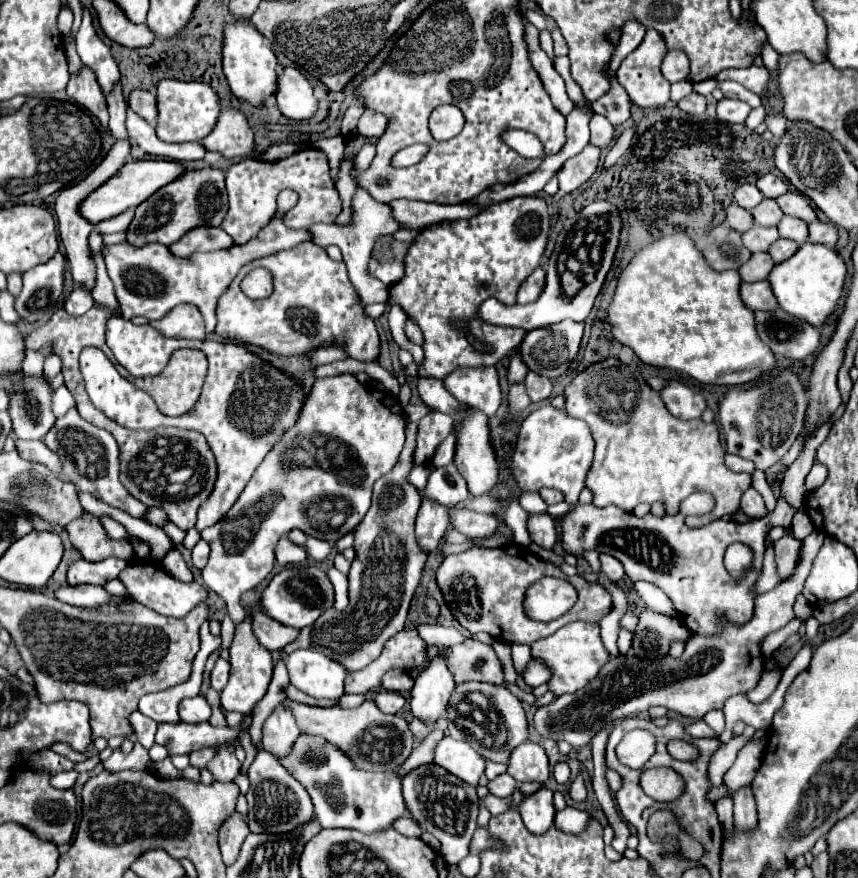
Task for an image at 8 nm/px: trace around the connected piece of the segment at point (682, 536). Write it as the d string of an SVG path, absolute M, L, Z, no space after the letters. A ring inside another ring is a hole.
M780 494L777 506L772 514L754 522L736 522L736 520L714 520L702 528L688 528L684 516L654 516L648 512L638 518L632 512L626 512L618 506L596 508L594 504L578 506L562 524L562 546L566 552L578 556L578 548L598 548L598 552L618 558L632 582L646 580L666 592L674 602L674 608L682 614L686 626L694 634L714 632L718 628L718 618L734 620L744 624L754 612L754 584L762 572L764 558L764 536L768 526L791 525L798 510ZM732 542L744 542L756 552L756 572L744 576L738 584L724 568L724 548Z

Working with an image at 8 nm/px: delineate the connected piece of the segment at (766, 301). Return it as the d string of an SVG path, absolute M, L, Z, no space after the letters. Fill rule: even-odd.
M768 280L762 282L744 282L740 288L740 296L744 304L752 310L778 310L778 302L774 298L772 286Z

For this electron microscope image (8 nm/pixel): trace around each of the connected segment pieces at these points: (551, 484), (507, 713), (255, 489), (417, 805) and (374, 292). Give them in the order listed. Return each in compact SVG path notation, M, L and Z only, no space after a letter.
M546 404L524 420L512 456L512 468L520 490L556 488L564 492L568 504L576 504L580 492L586 488L586 474L592 466L592 458L594 440L588 424Z
M466 682L456 686L448 704L448 732L454 740L468 742L480 756L492 762L508 764L508 758L516 746L528 740L528 720L520 700L504 686Z
M340 374L314 382L296 424L274 444L230 512L216 524L202 530L202 538L212 548L210 560L202 570L204 584L224 598L234 624L242 620L244 612L240 596L246 590L256 588L270 574L274 566L274 544L282 534L288 534L292 528L300 528L308 536L336 544L338 538L352 532L362 522L370 508L374 482L390 472L398 460L406 440L404 426L404 410L398 398L390 392L362 384L352 374Z
M434 762L414 768L412 772L408 772L402 778L402 790L404 790L404 802L406 808L410 810L410 816L414 818L414 822L430 832L432 836L436 836L442 844L442 856L446 860L446 852L452 852L454 862L460 860L462 852L468 852L472 834L476 830L476 818L478 818L478 794L476 794L476 786L466 784L464 780L460 780L458 776L452 776L446 768L436 766Z
M356 184L356 192L352 196L352 218L350 218L350 222L344 224L344 226L342 224L314 224L314 226L310 226L310 232L314 232L314 242L318 246L326 248L328 244L336 244L342 250L344 264L348 266L348 276L350 276L352 284L356 286L362 304L374 304L374 302L384 302L384 298L388 298L388 288L380 280L374 280L366 272L366 262L370 260L370 252L372 252L374 244L384 234L392 234L398 228L402 228L402 226L390 216L390 206L376 202L362 186Z

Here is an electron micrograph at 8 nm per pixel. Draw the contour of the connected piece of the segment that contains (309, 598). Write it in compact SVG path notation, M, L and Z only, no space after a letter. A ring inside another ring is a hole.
M302 566L302 568L284 568L278 572L268 588L262 594L262 606L266 608L266 614L276 618L278 622L292 626L292 628L306 628L314 624L324 610L334 606L334 588L328 580L328 574L320 566Z

